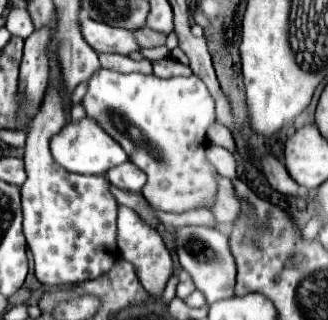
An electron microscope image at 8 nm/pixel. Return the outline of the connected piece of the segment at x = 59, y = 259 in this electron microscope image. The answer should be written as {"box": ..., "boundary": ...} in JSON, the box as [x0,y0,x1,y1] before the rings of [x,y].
{"box":[21,91,117,287],"boundary":[[[47,91],[43,107],[27,131],[25,171],[27,181],[21,185],[23,199],[23,233],[35,259],[35,275],[47,287],[63,287],[67,283],[95,279],[115,263],[115,219],[117,203],[107,177],[75,175],[63,171],[49,151],[49,141],[63,129],[65,111],[61,97]]]}

